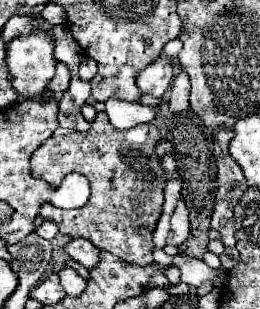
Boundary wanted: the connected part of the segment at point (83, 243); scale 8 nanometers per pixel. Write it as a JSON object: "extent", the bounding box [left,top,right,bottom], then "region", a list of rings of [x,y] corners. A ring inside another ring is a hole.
{"extent":[63,239,99,269],"region":[[[69,239],[63,245],[63,249],[71,259],[79,261],[87,269],[95,267],[95,261],[99,259],[99,249],[95,245],[91,245],[91,241],[87,241],[87,239]]]}

